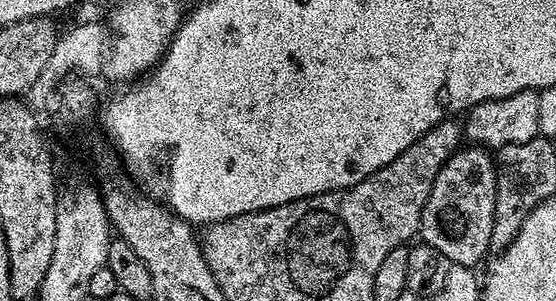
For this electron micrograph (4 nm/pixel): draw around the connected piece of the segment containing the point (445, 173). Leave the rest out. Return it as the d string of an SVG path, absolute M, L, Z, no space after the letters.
M467 144L456 150L433 180L433 192L419 221L422 241L456 266L478 267L478 262L488 257L487 250L492 249L496 188L495 160L490 149Z

